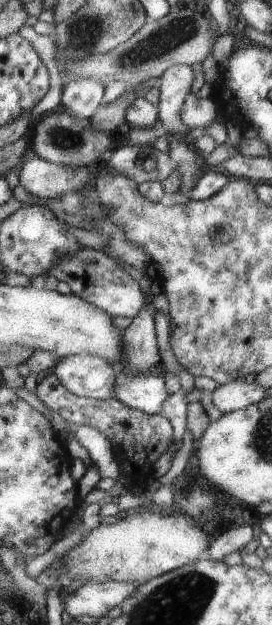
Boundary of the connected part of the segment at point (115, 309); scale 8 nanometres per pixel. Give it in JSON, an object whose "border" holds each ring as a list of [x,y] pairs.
{"border":[[[85,248],[81,254],[75,254],[73,260],[63,258],[63,262],[57,262],[57,266],[51,272],[60,282],[70,284],[75,295],[107,310],[115,318],[127,316],[135,322],[147,306],[147,296],[143,294],[141,282],[135,280],[135,276],[127,268],[123,268],[115,258],[95,248]]]}

